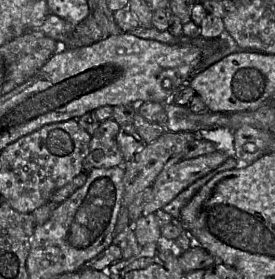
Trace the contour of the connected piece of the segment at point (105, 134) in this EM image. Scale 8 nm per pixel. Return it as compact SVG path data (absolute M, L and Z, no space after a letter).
M112 118L100 122L92 134L89 153L83 161L83 172L95 168L112 168L124 164L124 158L117 144L120 125Z

